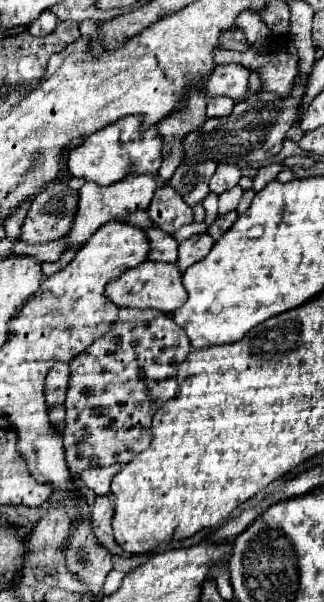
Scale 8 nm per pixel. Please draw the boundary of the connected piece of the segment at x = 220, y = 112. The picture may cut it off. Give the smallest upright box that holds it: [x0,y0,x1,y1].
[207,98,235,118]

